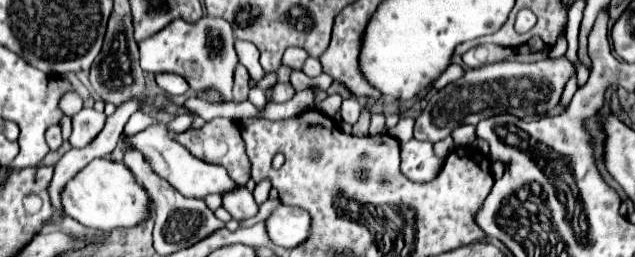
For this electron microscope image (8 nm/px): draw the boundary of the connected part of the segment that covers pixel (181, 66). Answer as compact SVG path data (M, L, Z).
M202 16L196 24L186 20L174 20L158 34L140 42L140 68L144 72L160 74L174 72L186 78L190 88L196 94L202 94L214 88L222 102L232 100L232 78L238 66L238 56L234 50L234 32L228 20Z

